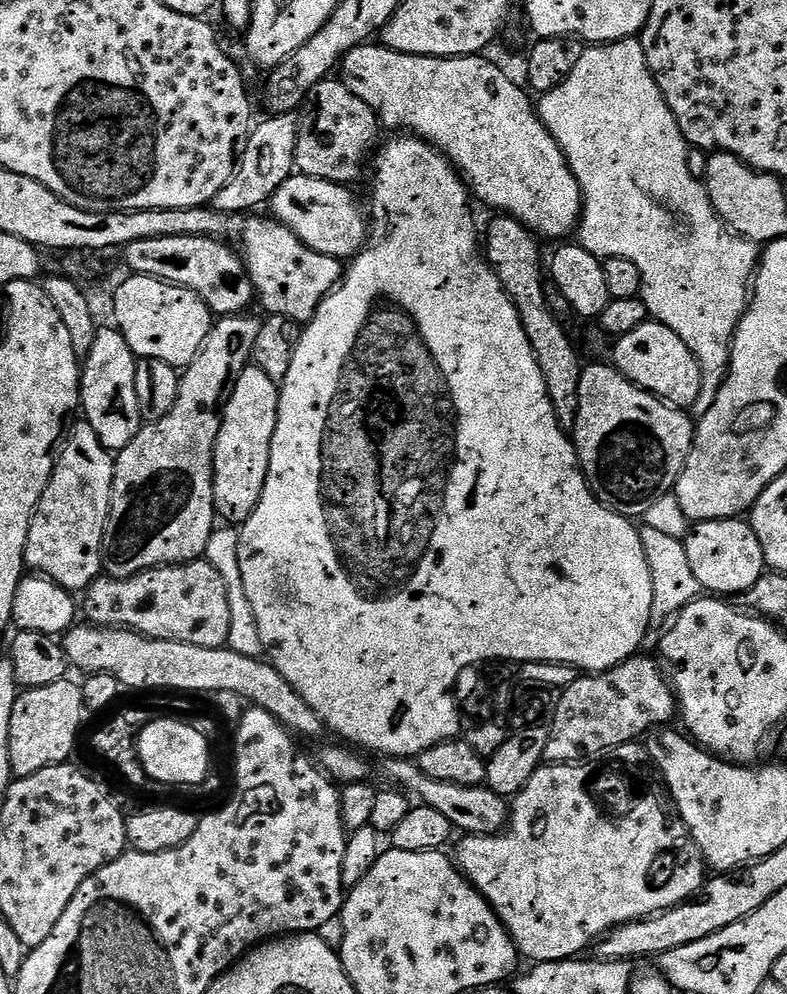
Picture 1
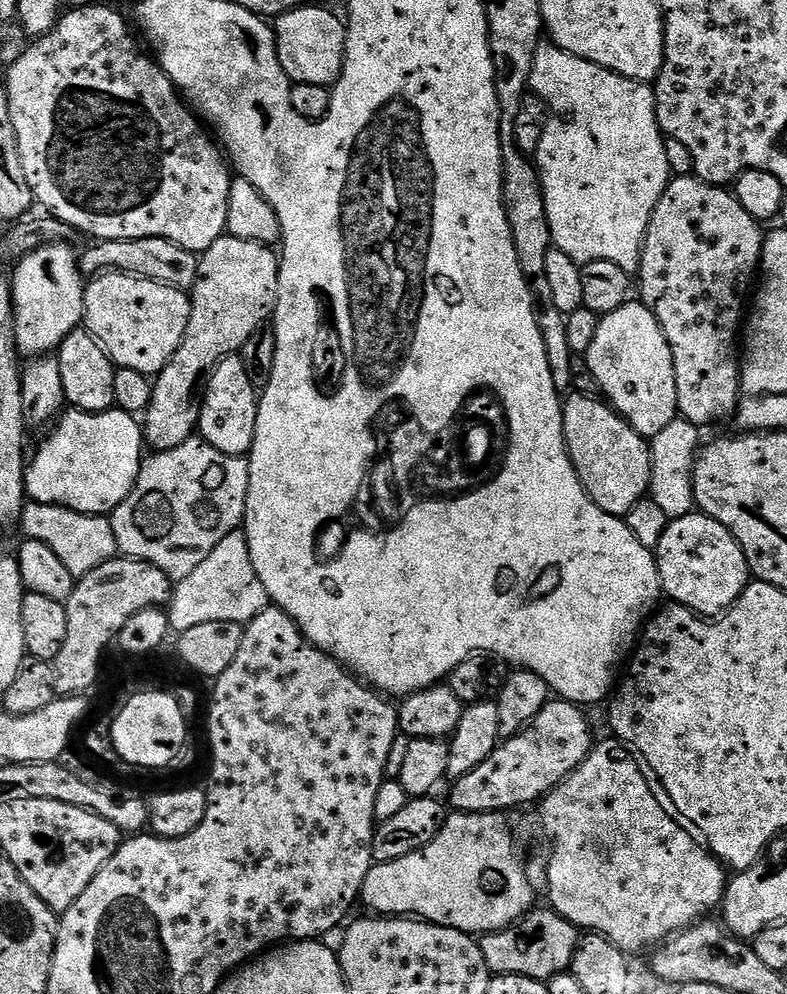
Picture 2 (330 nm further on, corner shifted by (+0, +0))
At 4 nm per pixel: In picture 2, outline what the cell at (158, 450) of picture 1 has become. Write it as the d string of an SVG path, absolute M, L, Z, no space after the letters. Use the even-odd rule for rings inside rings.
M225 234L218 238L218 242L214 242L214 246L210 246L202 253L196 285L192 287L190 293L192 309L186 334L174 358L170 358L168 365L155 377L152 385L152 401L142 420L144 439L153 453L168 451L194 436L200 427L202 393L208 383L208 377L225 358L239 353L244 347L246 338L250 338L254 330L265 327L266 322L273 319L278 302L279 277L279 255L267 244L246 242L242 238Z

